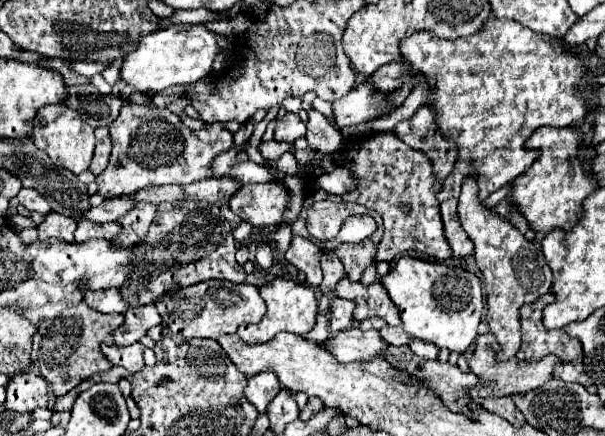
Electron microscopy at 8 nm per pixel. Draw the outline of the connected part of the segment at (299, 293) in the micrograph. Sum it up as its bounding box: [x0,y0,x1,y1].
[237,277,319,345]

